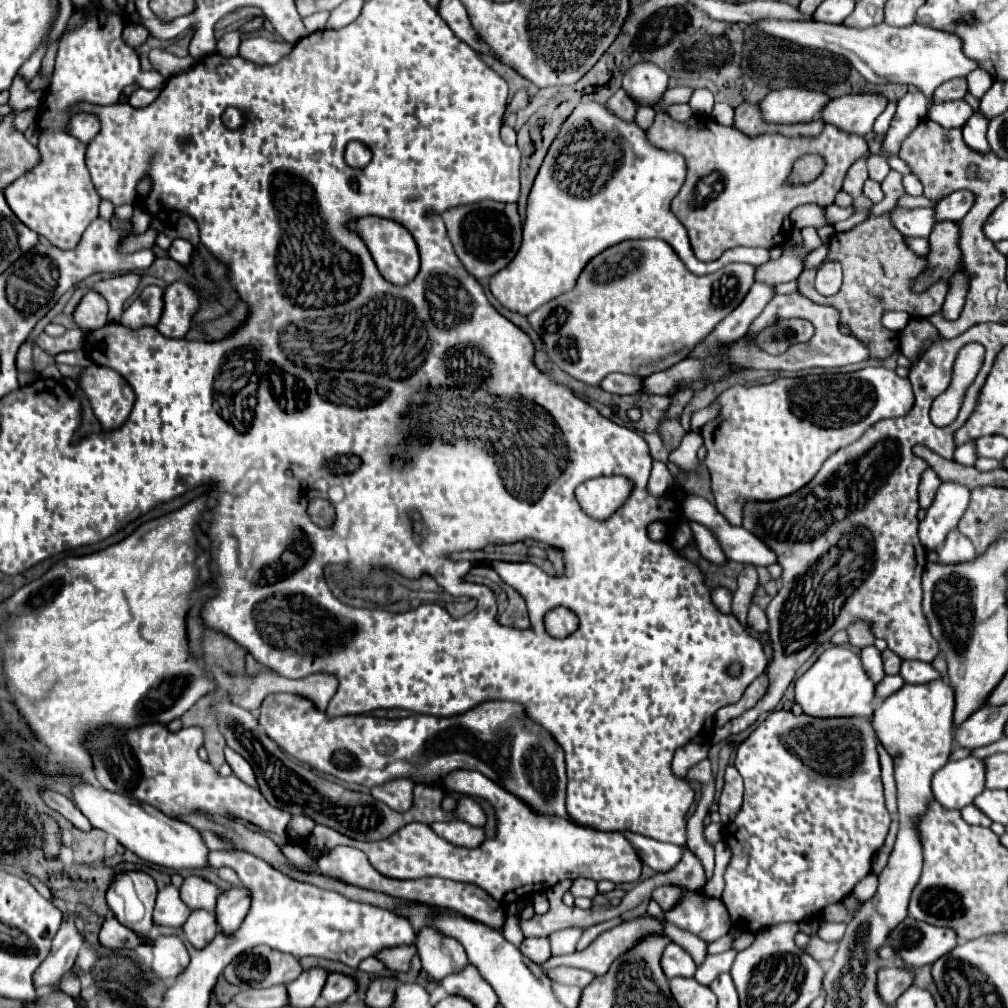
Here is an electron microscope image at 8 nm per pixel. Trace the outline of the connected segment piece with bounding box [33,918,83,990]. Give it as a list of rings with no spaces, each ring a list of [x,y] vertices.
[[[73,918],[63,920],[59,932],[53,938],[53,948],[51,948],[49,956],[35,970],[35,976],[33,976],[35,988],[41,990],[47,986],[57,986],[61,976],[73,968],[81,946],[83,946],[83,936],[73,926]]]

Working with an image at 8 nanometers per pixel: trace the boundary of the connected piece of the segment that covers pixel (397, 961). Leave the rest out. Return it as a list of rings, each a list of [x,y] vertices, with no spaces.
[[[415,944],[409,946],[395,946],[395,948],[385,948],[383,952],[377,954],[379,960],[385,962],[385,966],[391,972],[409,972],[411,970],[411,958],[417,954]]]

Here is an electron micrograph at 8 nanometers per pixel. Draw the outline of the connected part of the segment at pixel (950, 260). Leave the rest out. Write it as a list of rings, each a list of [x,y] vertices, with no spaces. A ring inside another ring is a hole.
[[[955,222],[935,224],[935,228],[931,230],[931,236],[927,238],[931,246],[931,252],[927,254],[927,272],[923,272],[919,280],[915,280],[919,294],[939,280],[939,276],[935,274],[935,268],[941,268],[941,270],[949,270],[951,266],[957,268],[961,260],[957,238],[959,238],[959,226]]]

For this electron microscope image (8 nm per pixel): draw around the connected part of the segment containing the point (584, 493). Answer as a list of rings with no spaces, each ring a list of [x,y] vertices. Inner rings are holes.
[[[610,476],[593,478],[583,482],[575,496],[581,508],[599,520],[605,520],[619,508],[631,492],[631,482],[625,476]]]

